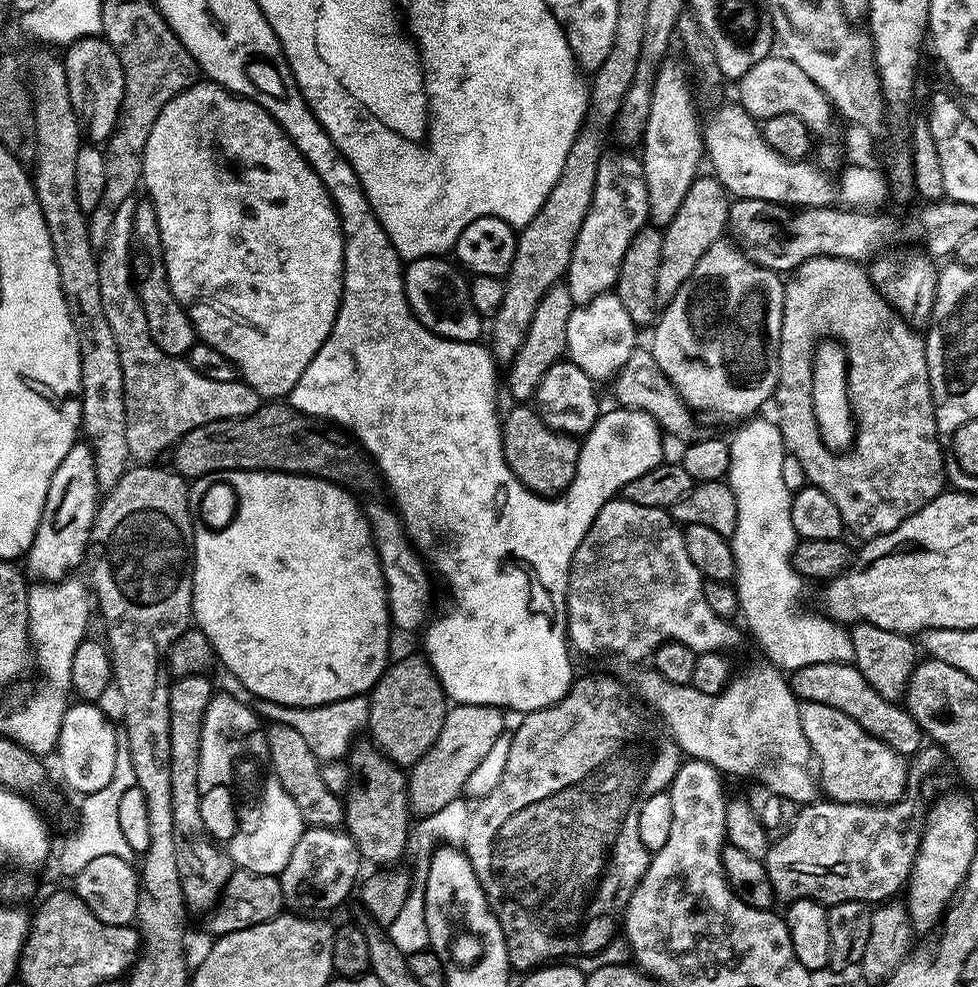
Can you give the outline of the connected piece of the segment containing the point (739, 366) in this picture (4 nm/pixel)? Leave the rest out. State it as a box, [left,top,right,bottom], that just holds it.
[650,239,785,422]

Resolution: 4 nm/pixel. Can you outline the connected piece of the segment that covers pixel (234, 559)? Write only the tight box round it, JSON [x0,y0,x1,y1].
[188,472,390,708]

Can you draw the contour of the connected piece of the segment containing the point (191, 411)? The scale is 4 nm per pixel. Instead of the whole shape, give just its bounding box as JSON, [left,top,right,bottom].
[98,199,262,462]

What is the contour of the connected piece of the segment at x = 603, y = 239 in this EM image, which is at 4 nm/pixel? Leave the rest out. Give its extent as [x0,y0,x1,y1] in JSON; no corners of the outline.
[566,151,648,305]

